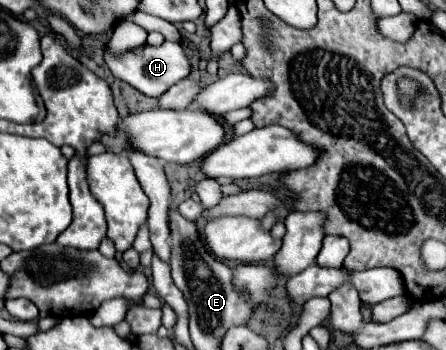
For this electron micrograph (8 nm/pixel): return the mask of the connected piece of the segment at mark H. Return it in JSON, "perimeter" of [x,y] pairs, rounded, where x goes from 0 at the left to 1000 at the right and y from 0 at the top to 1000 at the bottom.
{"perimeter":[[[368,114],[359,131],[323,126],[323,131],[309,131],[300,143],[278,149],[278,154],[251,154],[242,137],[233,137],[233,177],[242,183],[247,206],[260,223],[287,234],[291,246],[300,246],[318,269],[345,274],[345,280],[363,274],[386,240],[417,223],[430,200],[430,183],[417,160],[417,143],[399,120],[377,120],[377,114]]]}

